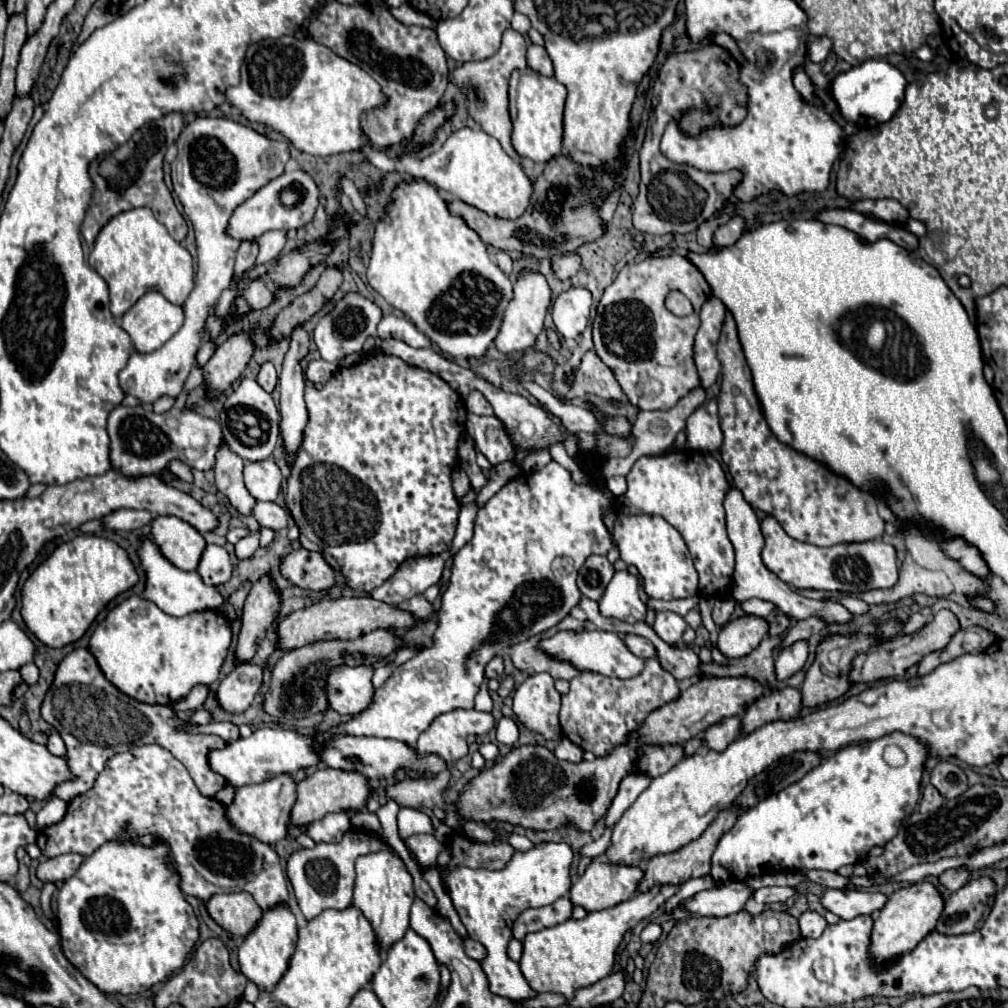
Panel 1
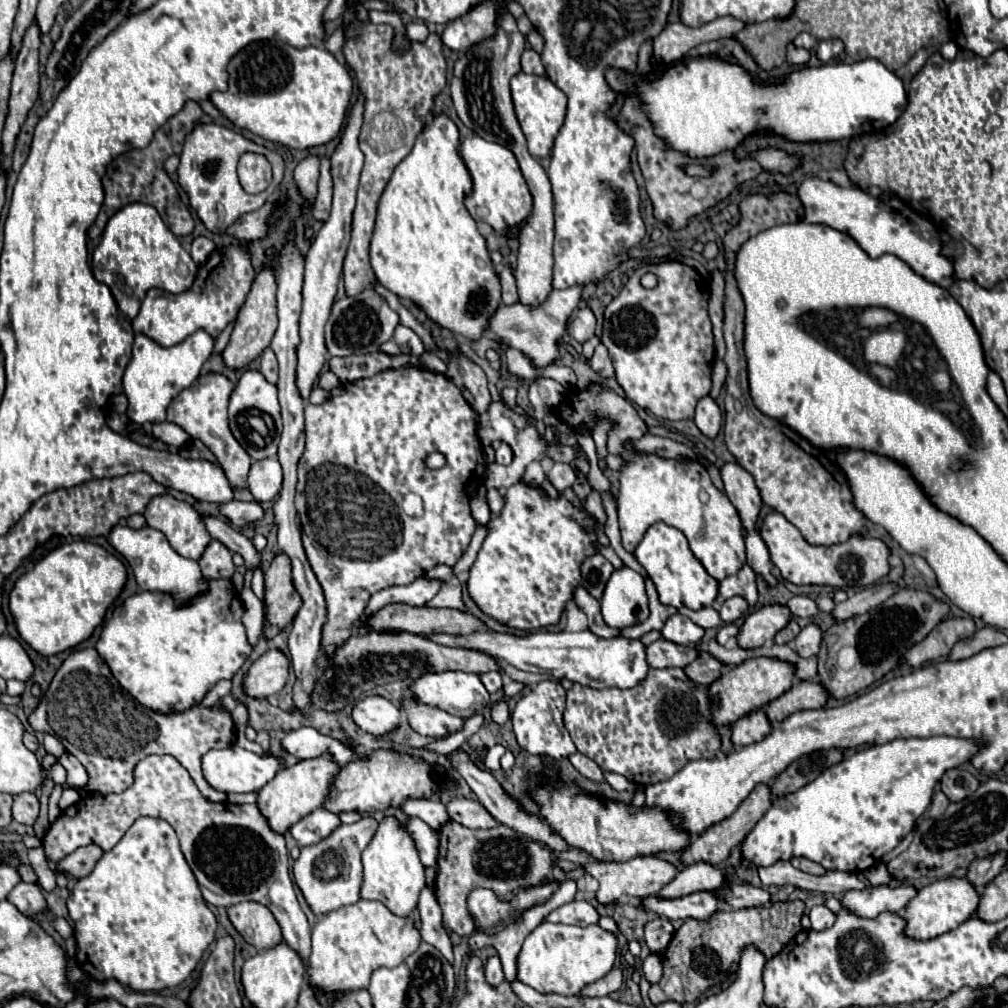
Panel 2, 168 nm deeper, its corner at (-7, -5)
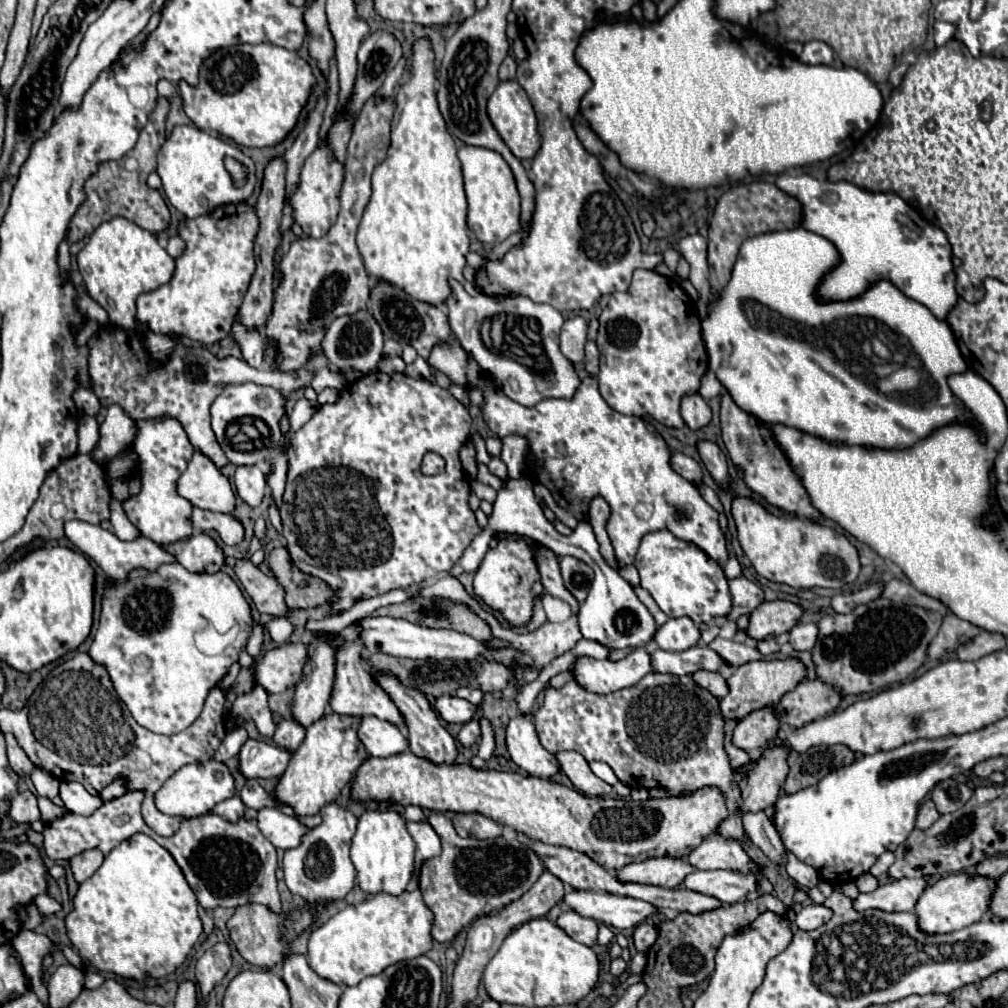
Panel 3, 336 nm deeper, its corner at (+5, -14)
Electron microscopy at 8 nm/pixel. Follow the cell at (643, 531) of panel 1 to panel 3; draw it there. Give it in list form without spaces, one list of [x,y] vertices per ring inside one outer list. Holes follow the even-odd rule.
[[[654,531],[654,533],[644,535],[638,547],[634,565],[640,573],[640,585],[654,597],[658,607],[670,617],[690,617],[696,625],[700,625],[700,623],[708,623],[714,617],[726,615],[732,607],[730,593],[728,593],[728,581],[724,577],[724,571],[718,567],[718,563],[708,559],[706,553],[702,553],[696,545],[676,539],[670,531]]]

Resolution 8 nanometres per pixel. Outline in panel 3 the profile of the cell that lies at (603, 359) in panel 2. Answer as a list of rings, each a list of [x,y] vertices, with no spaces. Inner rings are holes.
[[[592,341],[586,343],[586,359],[584,359],[584,365],[586,365],[586,371],[592,377],[598,375],[598,349],[596,349],[596,343],[592,343]]]

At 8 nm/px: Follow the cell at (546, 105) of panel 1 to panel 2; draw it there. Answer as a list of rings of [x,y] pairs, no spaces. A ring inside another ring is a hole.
[[[518,72],[510,80],[512,102],[516,118],[522,126],[522,132],[528,140],[528,150],[534,158],[544,158],[550,154],[550,146],[554,144],[554,134],[562,128],[564,114],[566,114],[566,94],[558,90],[546,76],[530,76]]]

